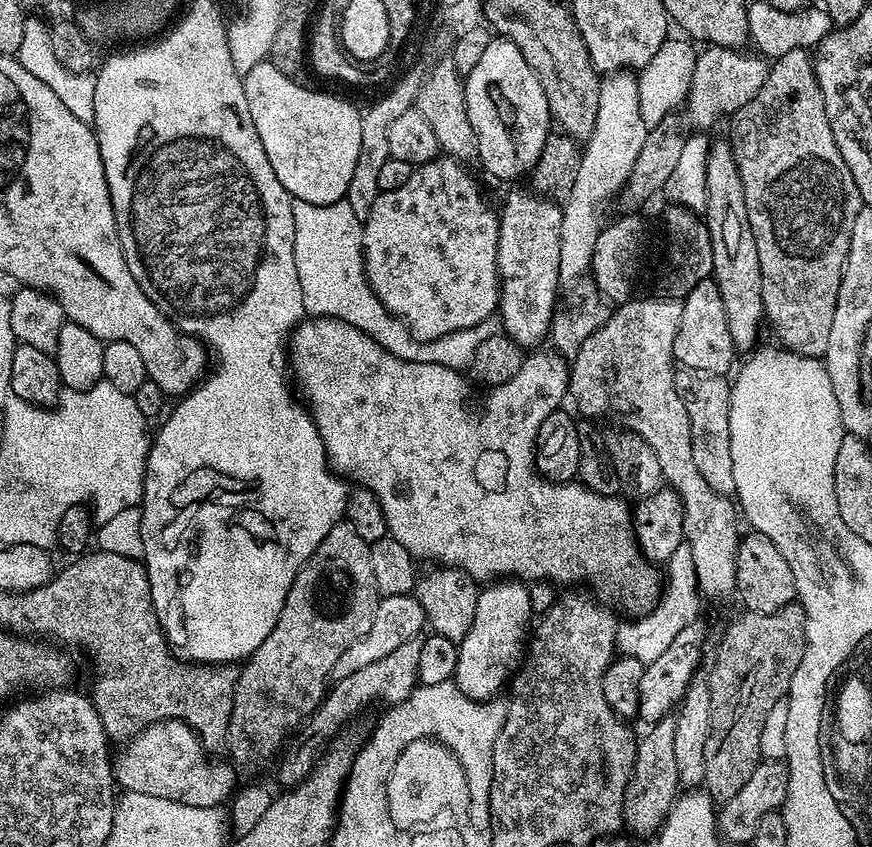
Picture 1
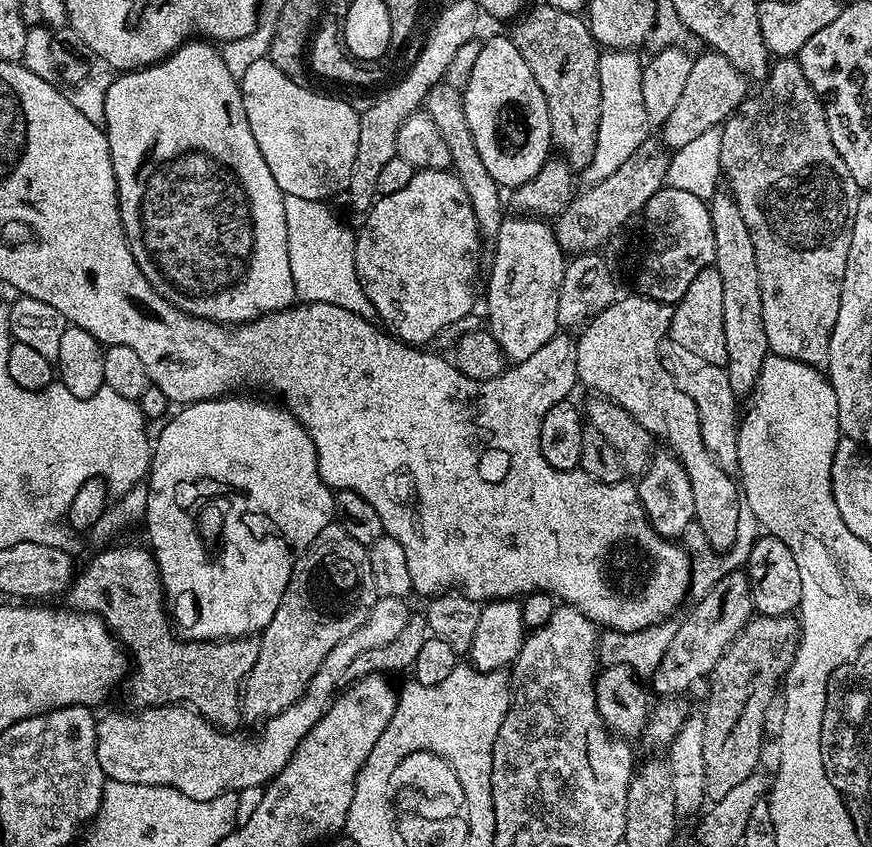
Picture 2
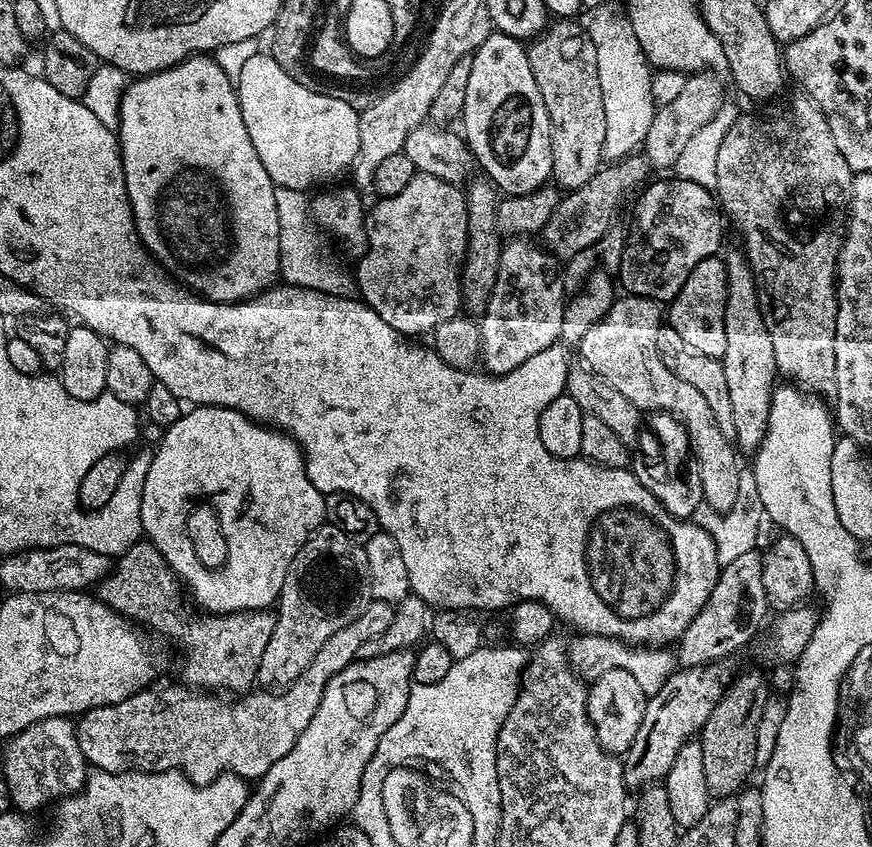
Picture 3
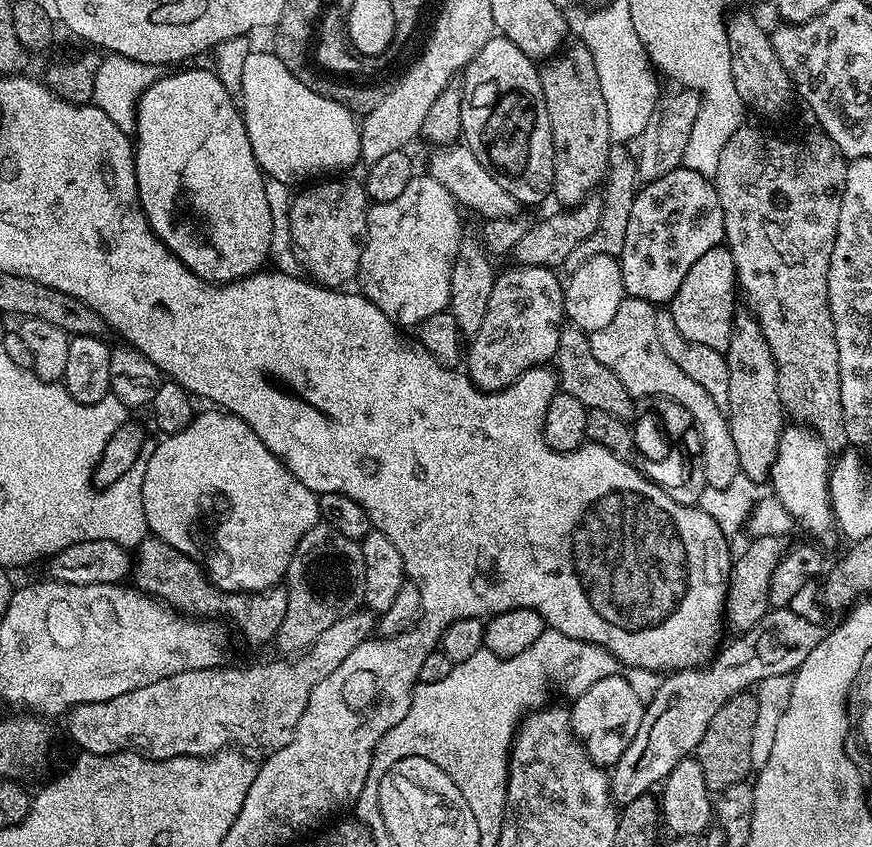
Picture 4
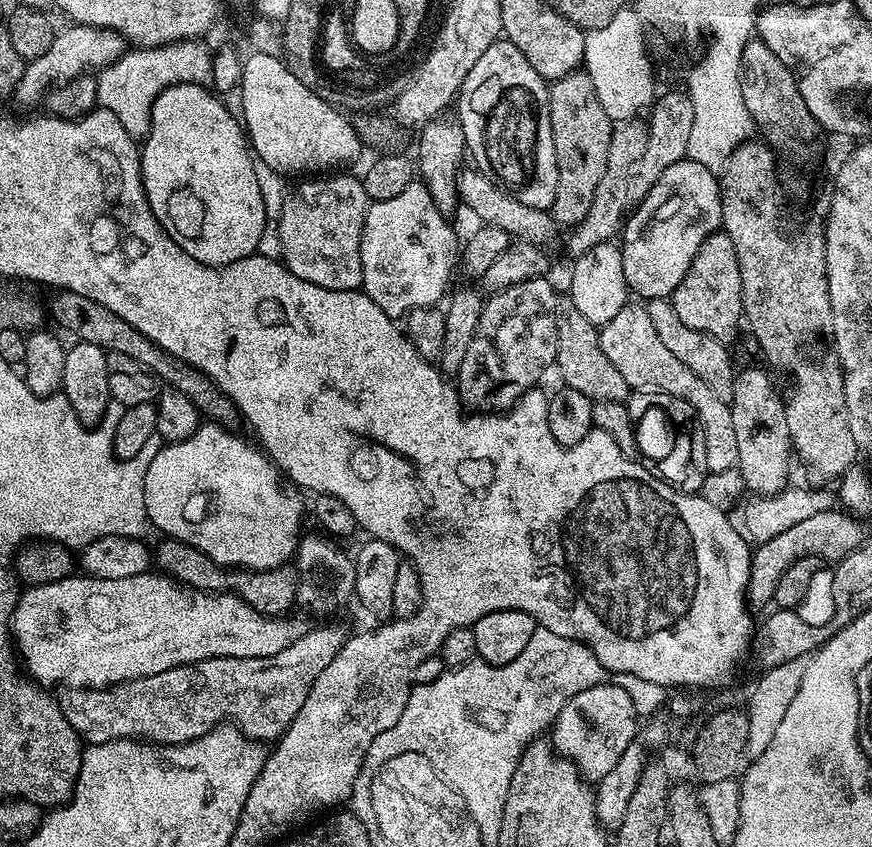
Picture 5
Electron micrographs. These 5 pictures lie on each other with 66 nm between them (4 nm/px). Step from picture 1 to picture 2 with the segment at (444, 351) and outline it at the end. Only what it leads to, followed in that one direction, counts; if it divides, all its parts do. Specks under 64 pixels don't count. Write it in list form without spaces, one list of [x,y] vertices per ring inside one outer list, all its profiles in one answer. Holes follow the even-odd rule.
[[[284,198],[286,230],[292,228],[292,232],[300,236],[300,244],[316,244],[316,240],[328,240],[328,232],[332,232],[332,248],[292,248],[290,274],[294,278],[296,295],[309,304],[330,302],[359,316],[375,317],[374,306],[370,298],[366,298],[362,282],[358,282],[356,232],[348,229],[339,215],[333,218],[332,228],[324,228],[324,220],[320,220],[320,216],[324,216],[324,212],[320,212],[320,203],[321,201],[310,198]]]

